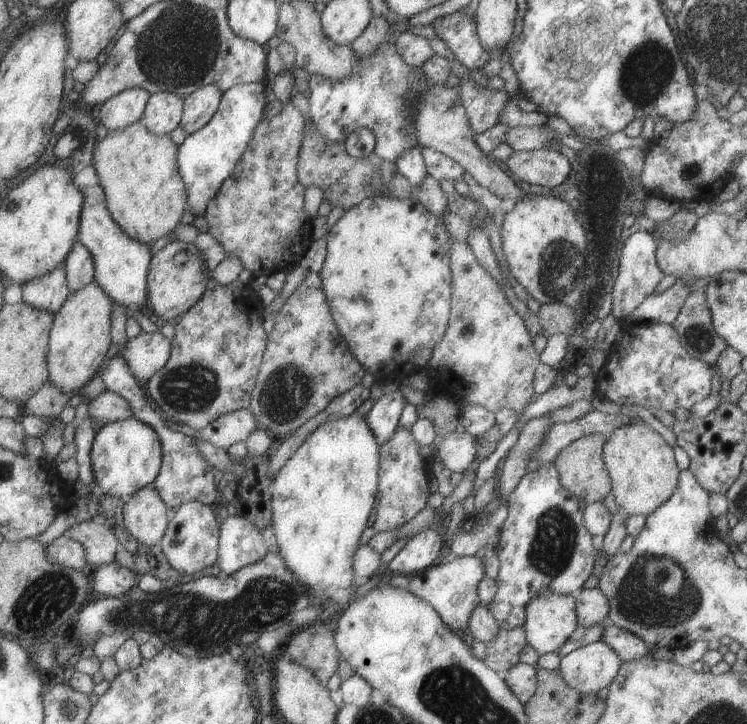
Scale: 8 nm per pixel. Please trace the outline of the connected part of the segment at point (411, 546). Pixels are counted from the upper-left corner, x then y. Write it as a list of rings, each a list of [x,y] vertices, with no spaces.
[[[423,530],[407,540],[388,563],[387,571],[393,575],[415,575],[434,564],[442,548],[443,533],[440,530]]]

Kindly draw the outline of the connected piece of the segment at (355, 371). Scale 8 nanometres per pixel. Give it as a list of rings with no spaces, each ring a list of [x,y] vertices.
[[[308,271],[301,284],[293,290],[274,316],[274,326],[268,333],[268,341],[250,394],[248,409],[255,416],[260,428],[267,430],[276,441],[284,439],[299,430],[309,418],[321,412],[332,398],[358,385],[363,374],[365,374],[363,367],[355,360],[355,356],[339,336],[329,312],[319,273]]]

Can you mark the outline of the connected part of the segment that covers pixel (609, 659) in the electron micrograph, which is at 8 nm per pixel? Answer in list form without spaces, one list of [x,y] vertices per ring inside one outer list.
[[[601,639],[593,641],[579,648],[573,649],[569,654],[560,657],[558,670],[565,681],[565,684],[579,692],[579,694],[594,694],[600,688],[609,686],[609,683],[617,676],[617,671],[622,660],[616,652],[606,642]]]

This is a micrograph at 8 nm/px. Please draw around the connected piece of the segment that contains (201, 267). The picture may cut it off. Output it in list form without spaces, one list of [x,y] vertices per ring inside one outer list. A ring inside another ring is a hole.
[[[171,241],[157,250],[150,256],[149,272],[147,272],[147,284],[145,286],[145,298],[152,314],[158,319],[172,323],[182,313],[187,312],[197,300],[203,296],[207,288],[207,280],[210,278],[210,271],[205,264],[205,260],[194,244],[187,244],[181,241]],[[185,252],[187,260],[180,266],[173,262],[173,256]]]

